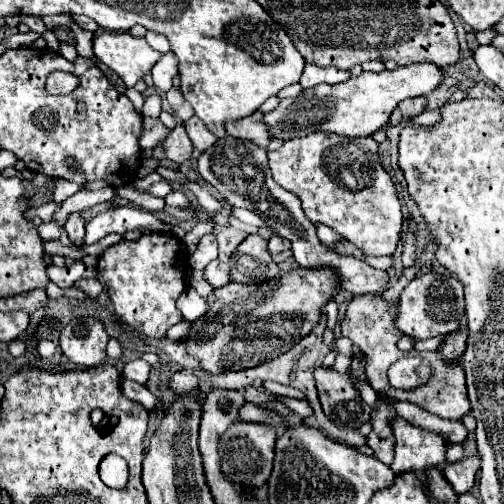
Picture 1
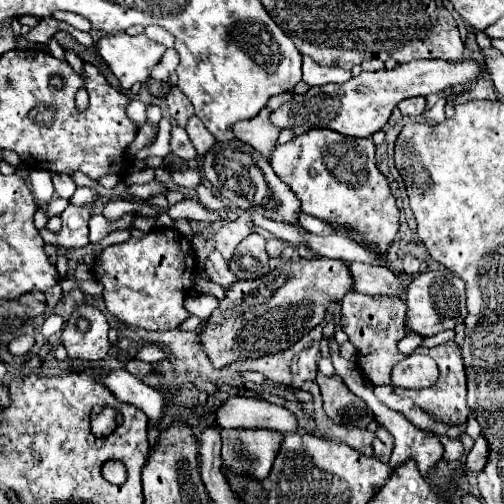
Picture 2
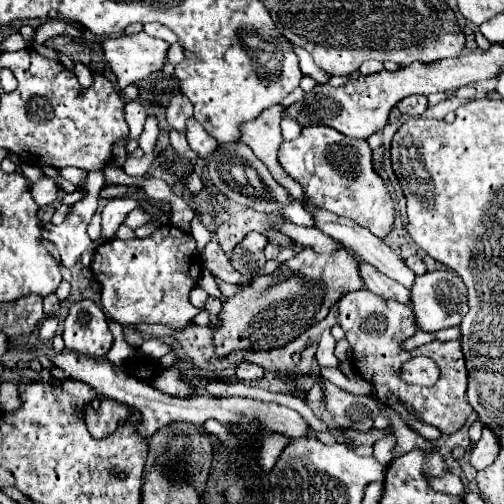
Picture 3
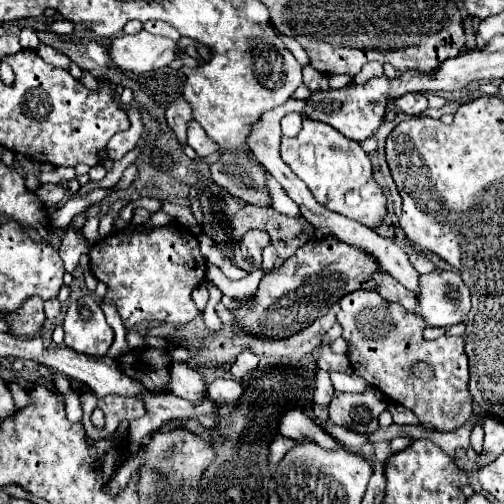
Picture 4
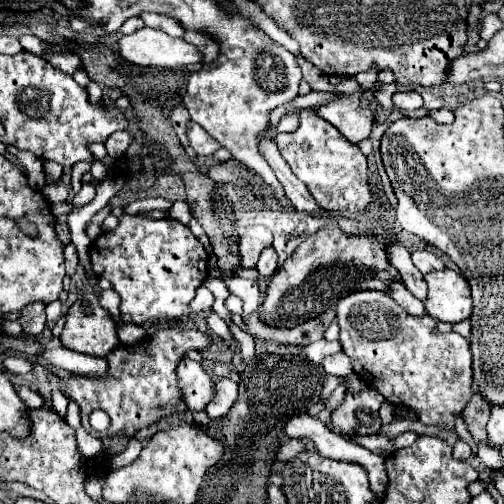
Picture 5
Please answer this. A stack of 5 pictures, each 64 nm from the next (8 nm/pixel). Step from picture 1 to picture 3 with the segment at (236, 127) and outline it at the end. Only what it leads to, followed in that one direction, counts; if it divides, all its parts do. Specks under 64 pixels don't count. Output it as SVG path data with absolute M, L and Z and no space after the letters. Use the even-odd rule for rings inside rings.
M272 106L272 108L266 108L256 120L240 124L240 132L242 132L240 140L254 150L254 154L268 166L272 176L280 184L284 184L284 188L290 192L290 196L296 198L298 202L302 202L300 184L296 184L280 168L280 164L276 160L278 148L282 144L282 134L280 134L280 112L282 110L284 110L284 106Z

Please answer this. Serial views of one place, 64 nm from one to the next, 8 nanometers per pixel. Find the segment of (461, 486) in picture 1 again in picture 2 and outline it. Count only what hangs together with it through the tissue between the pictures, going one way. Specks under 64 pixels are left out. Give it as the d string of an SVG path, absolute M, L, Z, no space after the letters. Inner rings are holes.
M480 436L480 438L476 438L474 448L466 456L464 474L466 472L480 472L484 468L484 464L486 464L486 456L488 456L488 446L486 446L486 440Z

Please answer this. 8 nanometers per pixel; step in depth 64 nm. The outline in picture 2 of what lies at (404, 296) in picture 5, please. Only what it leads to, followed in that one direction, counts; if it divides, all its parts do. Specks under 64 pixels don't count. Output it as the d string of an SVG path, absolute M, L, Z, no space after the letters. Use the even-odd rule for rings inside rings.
M348 262L346 264L350 274L352 274L352 290L360 294L386 294L394 296L398 292L400 280L382 266L370 266L370 264L360 264L360 262Z

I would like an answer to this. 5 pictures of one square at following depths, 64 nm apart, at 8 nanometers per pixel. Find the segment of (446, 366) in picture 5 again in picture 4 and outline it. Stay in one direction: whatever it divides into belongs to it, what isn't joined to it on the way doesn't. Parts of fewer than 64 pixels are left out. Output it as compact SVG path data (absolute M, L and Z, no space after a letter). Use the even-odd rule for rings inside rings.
M356 290L344 296L338 302L338 322L344 328L344 338L348 342L348 358L352 364L354 374L362 376L370 386L380 388L390 400L406 406L412 410L422 424L432 424L440 432L452 432L460 428L472 414L472 398L468 392L468 358L464 352L464 340L460 336L440 336L432 342L422 340L422 330L426 328L426 322L422 316L408 312L404 306L396 302L382 300L382 296L374 290ZM416 360L426 360L434 366L434 378L424 382L416 380L410 372L410 364Z

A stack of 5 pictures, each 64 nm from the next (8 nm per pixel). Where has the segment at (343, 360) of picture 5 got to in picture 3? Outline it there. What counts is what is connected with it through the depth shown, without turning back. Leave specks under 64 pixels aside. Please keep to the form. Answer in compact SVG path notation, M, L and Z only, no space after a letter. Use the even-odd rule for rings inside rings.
M326 330L326 332L322 334L320 348L318 348L318 352L316 352L316 358L318 358L320 366L338 366L338 360L336 360L336 356L334 356L334 344L336 344L336 340L332 338L330 330Z

